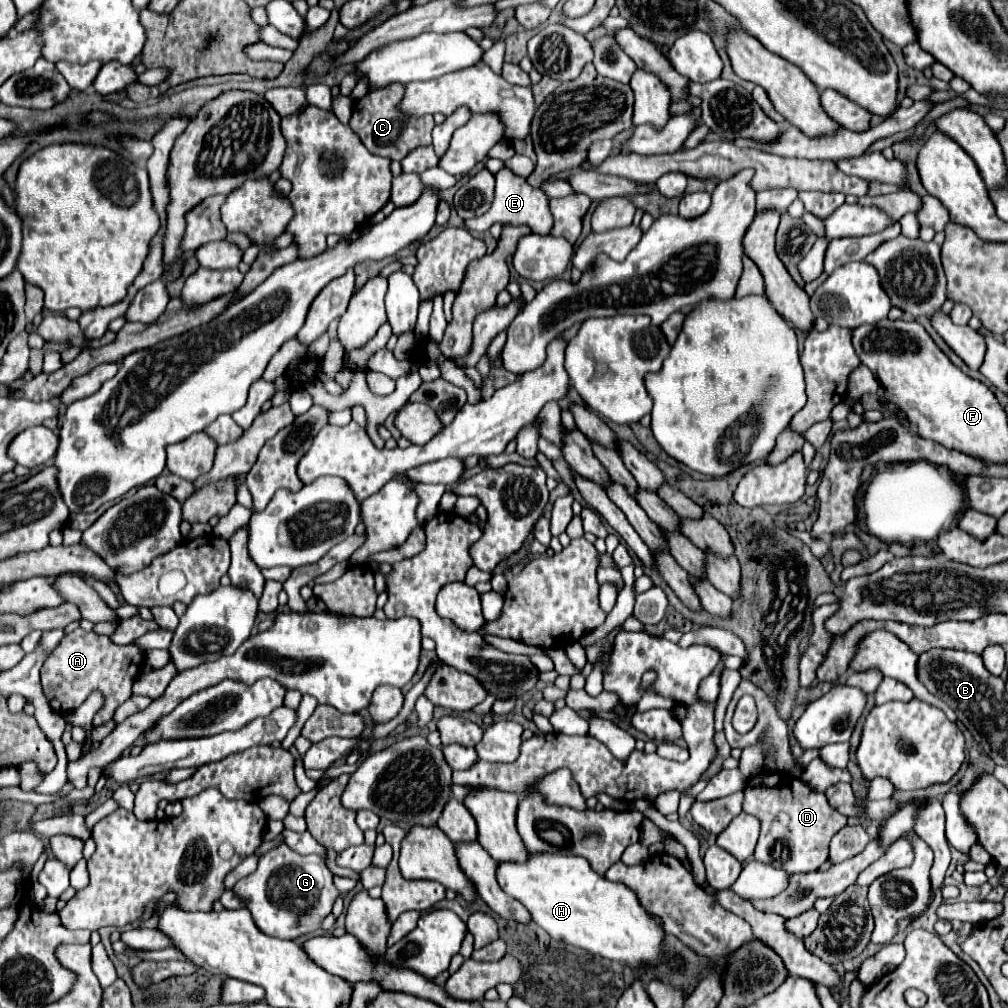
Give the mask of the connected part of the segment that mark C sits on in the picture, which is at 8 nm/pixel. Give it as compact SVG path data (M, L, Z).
M390 84L388 88L372 90L362 100L354 102L350 126L360 136L364 146L376 156L384 156L390 160L402 160L414 148L432 144L430 132L434 128L434 118L430 114L420 116L420 118L412 118L412 116L400 112L398 106L400 106L402 98L404 98L404 86L402 84Z

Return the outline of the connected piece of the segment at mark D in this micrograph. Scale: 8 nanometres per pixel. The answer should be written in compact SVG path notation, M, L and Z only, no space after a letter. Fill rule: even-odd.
M768 772L748 780L744 790L744 812L762 822L762 832L754 852L756 860L784 868L788 874L814 872L828 860L828 846L832 836L842 830L848 818L836 812L824 794L810 790L798 778L780 772Z

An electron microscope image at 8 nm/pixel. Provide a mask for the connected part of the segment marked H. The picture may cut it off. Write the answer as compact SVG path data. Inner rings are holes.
M528 854L526 862L500 862L498 884L502 890L520 900L532 920L544 928L554 940L584 948L592 954L640 966L642 962L662 964L662 926L658 918L650 918L640 906L636 894L620 882L610 882L596 874L586 858L576 854Z

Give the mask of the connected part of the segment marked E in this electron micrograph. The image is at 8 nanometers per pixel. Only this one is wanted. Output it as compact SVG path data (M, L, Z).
M502 168L496 174L496 192L492 208L484 216L468 219L464 224L468 230L476 232L488 232L494 224L500 224L500 226L528 226L534 234L550 234L552 214L548 208L548 196L544 196L538 188L528 186L522 176L516 176L512 170Z

